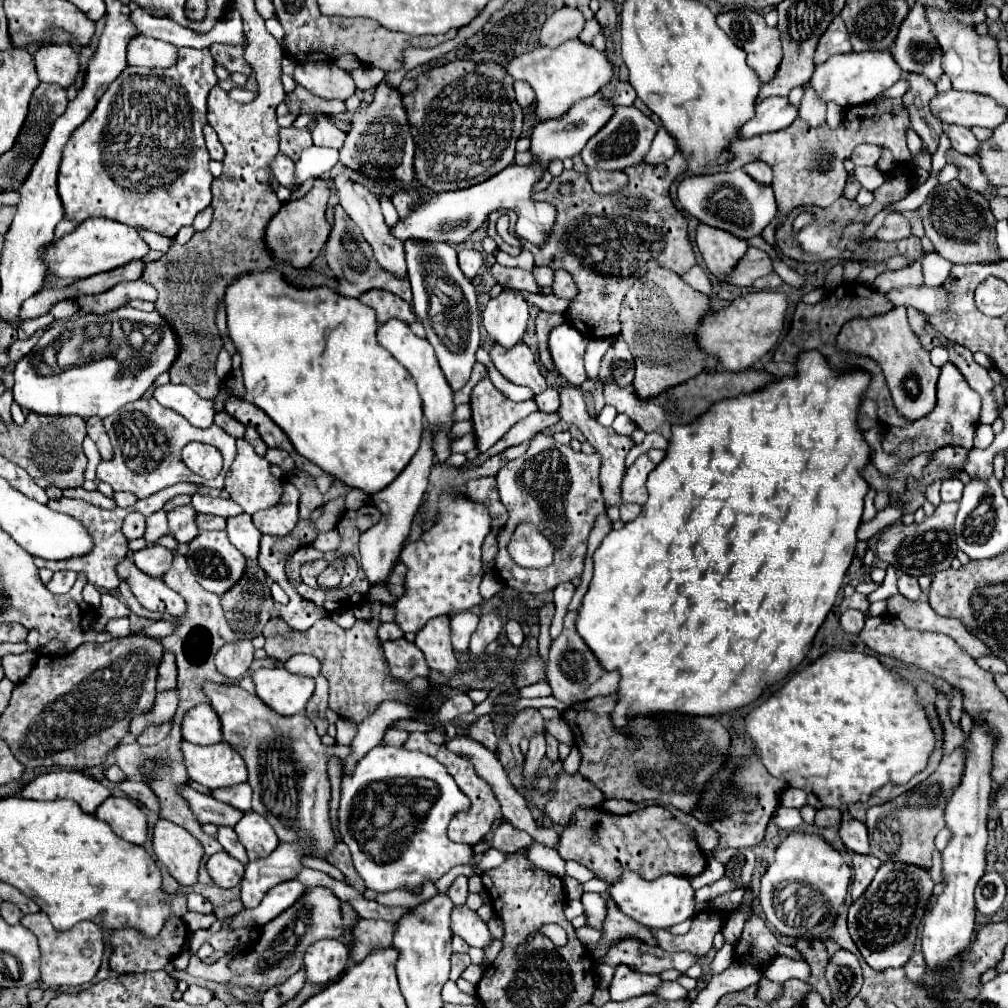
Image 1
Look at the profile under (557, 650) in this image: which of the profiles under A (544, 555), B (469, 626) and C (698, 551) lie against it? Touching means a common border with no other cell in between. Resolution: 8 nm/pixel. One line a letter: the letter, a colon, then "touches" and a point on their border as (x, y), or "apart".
A: apart
B: apart
C: touches (595, 653)

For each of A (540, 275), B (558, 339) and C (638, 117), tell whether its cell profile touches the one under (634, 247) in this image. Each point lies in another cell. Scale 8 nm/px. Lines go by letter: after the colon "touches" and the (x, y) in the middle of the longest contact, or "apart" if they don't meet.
A: touches (545, 266)
B: touches (577, 330)
C: touches (634, 166)

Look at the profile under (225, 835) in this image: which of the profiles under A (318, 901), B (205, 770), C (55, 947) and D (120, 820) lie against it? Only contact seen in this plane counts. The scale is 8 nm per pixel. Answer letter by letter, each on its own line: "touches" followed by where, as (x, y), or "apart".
A: apart
B: apart
C: apart
D: apart

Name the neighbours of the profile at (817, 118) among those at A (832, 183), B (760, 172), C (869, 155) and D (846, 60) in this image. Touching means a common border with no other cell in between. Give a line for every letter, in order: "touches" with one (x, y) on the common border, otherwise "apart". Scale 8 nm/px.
A: touches (809, 125)
B: apart
C: apart
D: touches (816, 95)

